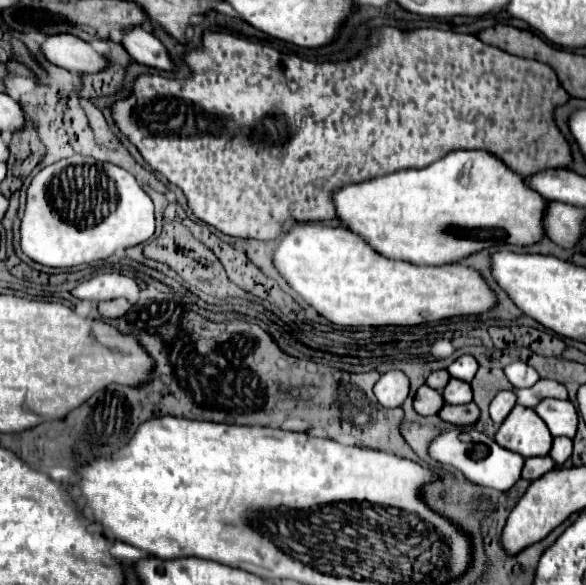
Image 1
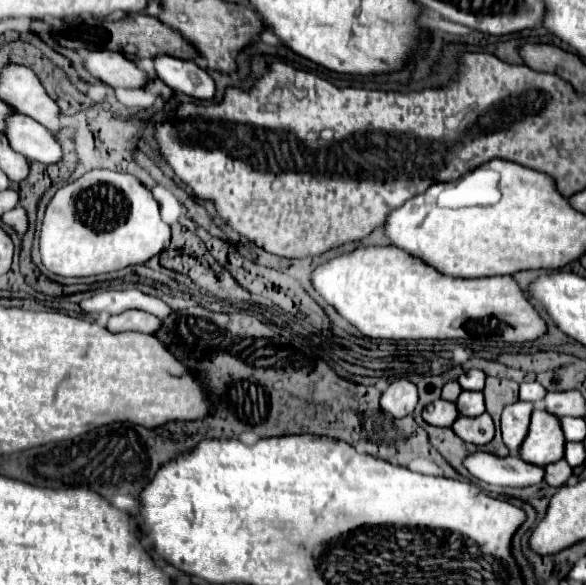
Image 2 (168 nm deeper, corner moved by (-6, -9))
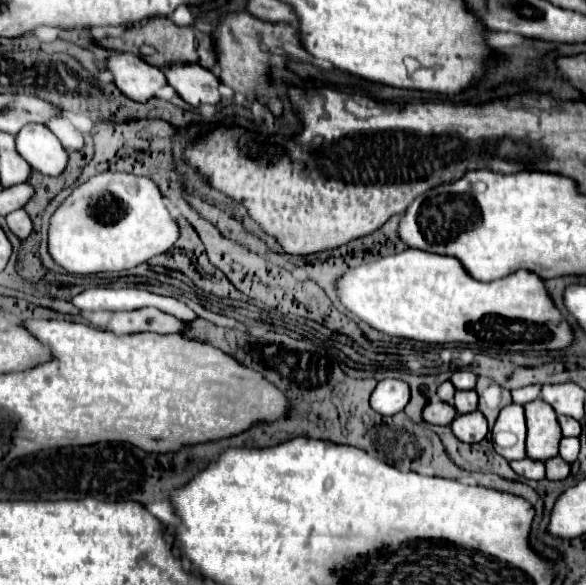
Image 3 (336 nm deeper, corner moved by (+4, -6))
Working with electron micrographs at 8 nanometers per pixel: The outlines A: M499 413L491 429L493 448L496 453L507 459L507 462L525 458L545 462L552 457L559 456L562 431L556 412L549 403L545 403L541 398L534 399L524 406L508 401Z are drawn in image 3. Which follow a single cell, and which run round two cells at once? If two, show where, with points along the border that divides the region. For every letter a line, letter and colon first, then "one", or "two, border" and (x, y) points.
A: two, border (523, 406), (526, 426), (526, 436), (524, 438), (526, 457)

